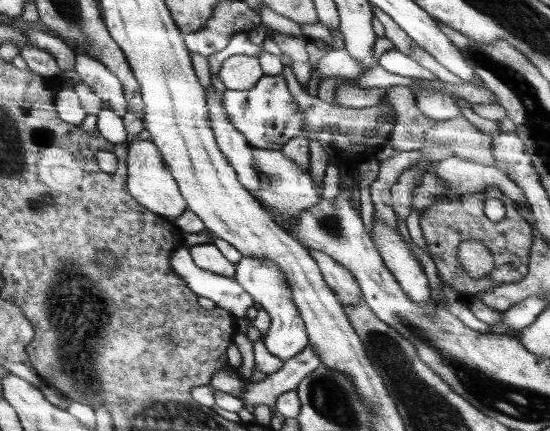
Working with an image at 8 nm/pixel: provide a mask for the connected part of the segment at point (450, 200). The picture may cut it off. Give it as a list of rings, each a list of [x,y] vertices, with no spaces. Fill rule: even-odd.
[[[487,186],[482,192],[459,195],[445,194],[438,204],[426,207],[419,216],[419,225],[422,229],[430,256],[435,262],[441,280],[451,283],[458,290],[462,298],[476,296],[488,292],[500,284],[512,284],[527,276],[530,269],[531,246],[534,244],[534,233],[519,210],[519,205],[508,198],[508,211],[504,219],[493,222],[484,215],[484,201],[486,198],[508,198],[500,194],[497,186]],[[468,239],[479,240],[488,248],[493,256],[494,270],[482,278],[472,278],[460,264],[458,252],[462,242]]]

